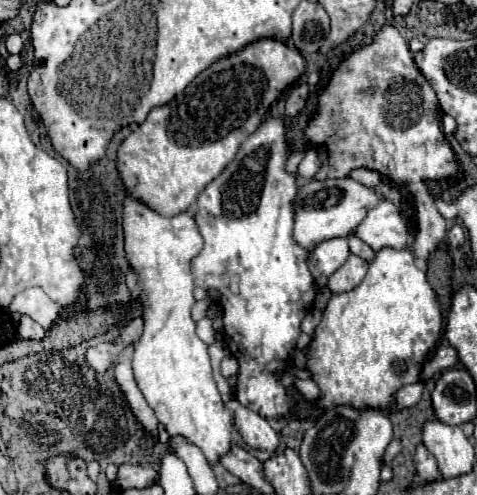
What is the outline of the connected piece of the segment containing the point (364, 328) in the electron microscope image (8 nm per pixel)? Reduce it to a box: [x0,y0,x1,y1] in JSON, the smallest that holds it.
[305,249,443,413]

